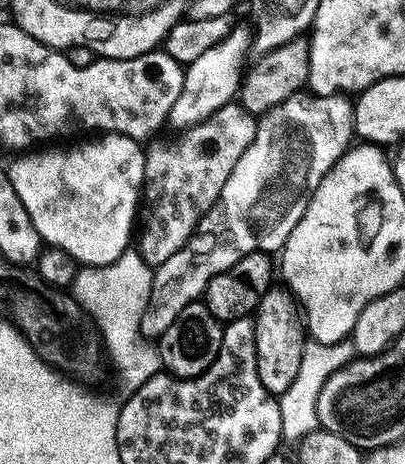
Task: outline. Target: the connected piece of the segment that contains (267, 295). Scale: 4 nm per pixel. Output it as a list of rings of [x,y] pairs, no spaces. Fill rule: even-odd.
[[[271,286],[263,291],[252,315],[254,352],[258,355],[258,376],[262,382],[262,390],[269,391],[275,397],[282,396],[296,381],[301,354],[304,353],[305,343],[308,340],[298,300],[289,290],[279,287]]]

